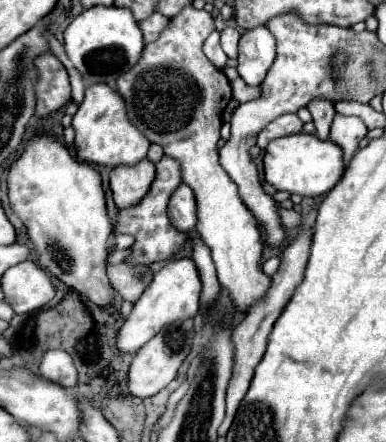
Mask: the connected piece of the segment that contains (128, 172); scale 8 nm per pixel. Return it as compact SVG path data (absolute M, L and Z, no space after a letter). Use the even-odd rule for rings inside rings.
M148 159L138 161L132 167L118 165L110 171L110 189L114 193L116 207L130 207L136 205L138 199L142 199L144 193L148 193L150 185L154 181L154 163Z

